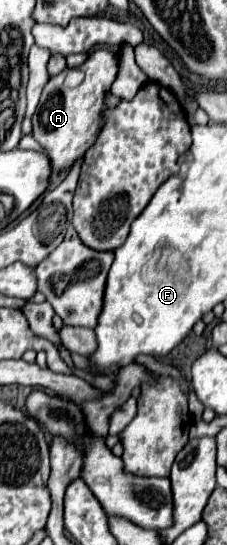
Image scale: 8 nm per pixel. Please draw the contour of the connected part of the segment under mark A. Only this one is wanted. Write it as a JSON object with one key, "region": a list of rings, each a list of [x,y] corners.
{"region":[[[98,49],[90,53],[86,63],[82,65],[84,81],[74,89],[64,89],[62,81],[66,77],[66,71],[62,71],[56,77],[50,77],[46,83],[38,109],[32,117],[32,137],[42,145],[44,153],[50,159],[52,173],[60,173],[64,169],[70,169],[78,159],[84,157],[86,149],[92,147],[96,141],[98,127],[102,125],[100,113],[106,107],[104,105],[104,93],[110,89],[112,81],[118,73],[118,59],[108,49]]]}

